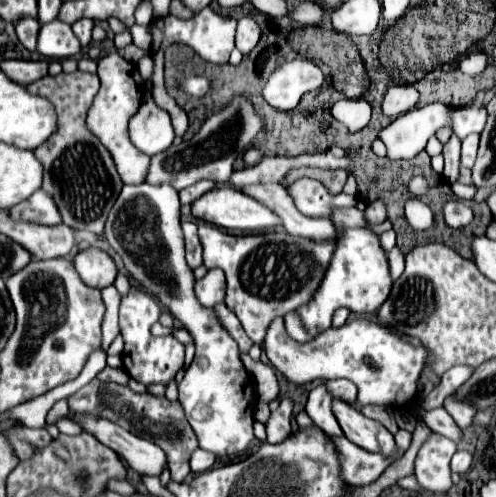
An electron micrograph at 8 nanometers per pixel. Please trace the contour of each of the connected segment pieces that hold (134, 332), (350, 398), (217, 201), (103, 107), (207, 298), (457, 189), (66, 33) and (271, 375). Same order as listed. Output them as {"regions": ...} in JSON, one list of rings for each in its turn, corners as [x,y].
{"regions":[[[[133,286],[129,294],[121,300],[119,326],[121,326],[121,336],[125,340],[125,348],[121,354],[123,368],[127,370],[129,376],[133,376],[143,384],[167,384],[183,366],[185,358],[185,346],[179,340],[175,340],[173,336],[151,334],[151,326],[159,320],[159,316],[161,316],[161,306],[157,304],[157,300],[137,286]]],[[[327,380],[325,386],[327,386],[327,390],[329,390],[333,396],[343,398],[345,402],[357,406],[357,404],[355,404],[355,400],[357,400],[357,386],[355,386],[351,380]]],[[[217,186],[209,192],[205,192],[203,196],[199,196],[193,204],[191,204],[191,214],[199,220],[205,220],[209,224],[227,228],[227,230],[241,230],[241,232],[267,232],[267,230],[277,230],[281,228],[279,218],[275,218],[275,214],[271,214],[271,210],[267,210],[267,206],[263,206],[261,202],[255,202],[255,198],[243,194],[241,190],[233,188],[233,186]]],[[[117,51],[111,52],[99,60],[97,74],[101,78],[101,88],[99,88],[91,108],[87,112],[87,128],[109,150],[123,184],[141,184],[145,174],[147,174],[149,156],[143,154],[141,150],[137,150],[127,136],[127,122],[129,122],[131,114],[135,114],[139,100],[141,100],[141,94],[143,94],[141,74],[137,72],[137,68],[134,68],[132,63],[122,58]]],[[[215,268],[205,274],[205,278],[197,280],[195,294],[199,302],[207,308],[213,308],[225,300],[225,274],[223,270]]],[[[453,182],[453,184],[451,184],[451,190],[453,190],[453,194],[455,194],[457,198],[461,198],[461,200],[471,200],[471,198],[475,196],[475,192],[477,192],[475,186],[465,186],[465,184],[459,184],[459,182]]],[[[59,20],[43,24],[39,30],[39,42],[37,52],[41,52],[47,58],[69,58],[81,52],[81,44],[77,36],[73,34],[69,24],[63,24]]],[[[240,353],[241,361],[250,373],[257,388],[259,402],[271,402],[279,396],[279,380],[275,374],[275,368],[271,364],[255,362],[248,353]]]]}

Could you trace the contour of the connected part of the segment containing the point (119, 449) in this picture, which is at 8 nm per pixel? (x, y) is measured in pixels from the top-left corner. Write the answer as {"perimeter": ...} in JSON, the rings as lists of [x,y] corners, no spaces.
{"perimeter":[[[73,414],[73,416],[79,418],[85,432],[93,434],[99,442],[115,450],[123,460],[127,460],[127,464],[135,472],[147,476],[161,476],[161,472],[167,468],[167,456],[163,450],[159,450],[155,442],[139,438],[103,418],[99,420],[87,414]]]}

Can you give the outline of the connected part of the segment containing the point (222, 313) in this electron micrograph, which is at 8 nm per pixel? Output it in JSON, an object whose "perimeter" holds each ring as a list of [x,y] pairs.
{"perimeter":[[[225,304],[217,306],[215,312],[217,312],[221,324],[229,330],[229,334],[231,334],[231,336],[235,338],[235,342],[239,344],[239,350],[241,350],[241,352],[249,352],[249,348],[253,346],[253,342],[247,338],[245,330],[243,330],[243,326],[241,326],[241,322],[239,322],[239,318],[237,318],[235,314],[231,314],[231,310],[225,308]]]}

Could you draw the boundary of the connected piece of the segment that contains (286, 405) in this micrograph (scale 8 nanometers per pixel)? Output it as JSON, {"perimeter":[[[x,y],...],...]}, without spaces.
{"perimeter":[[[280,400],[279,408],[271,412],[265,428],[267,428],[267,442],[283,442],[291,434],[291,418],[293,418],[293,402]]]}

